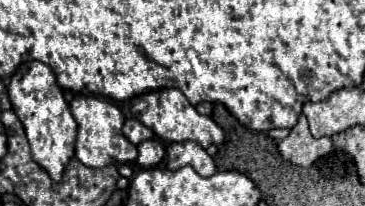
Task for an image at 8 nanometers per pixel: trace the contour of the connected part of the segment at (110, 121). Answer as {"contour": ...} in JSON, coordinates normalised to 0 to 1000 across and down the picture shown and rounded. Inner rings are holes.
{"contour":[[[214,461],[192,490],[192,539],[214,597],[214,665],[208,665],[208,762],[236,811],[290,811],[290,801],[334,801],[373,782],[373,704],[351,694],[334,655],[340,558],[334,539],[285,471],[258,461]]]}

